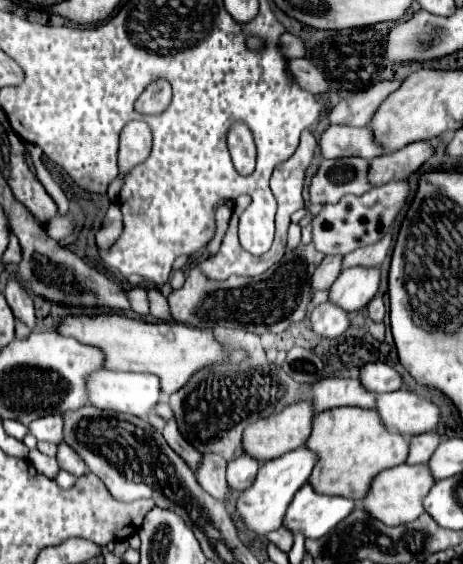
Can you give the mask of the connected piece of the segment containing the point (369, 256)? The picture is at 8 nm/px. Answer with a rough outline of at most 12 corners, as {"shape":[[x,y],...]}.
{"shape":[[388,233],[374,247],[362,247],[342,259],[348,267],[380,267],[392,239]]}

